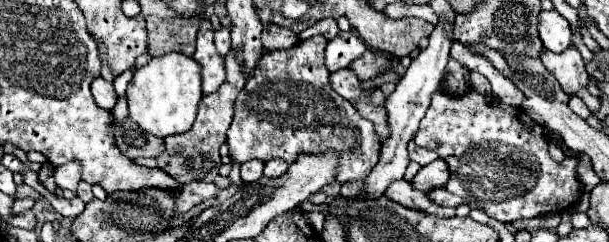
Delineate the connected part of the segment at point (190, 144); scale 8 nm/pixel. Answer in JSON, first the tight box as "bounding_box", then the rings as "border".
{"bounding_box":[157,52,245,182],"border":[[[229,52],[225,56],[225,70],[227,70],[227,80],[221,84],[221,88],[217,92],[201,98],[193,128],[183,132],[183,134],[165,138],[165,150],[157,156],[157,168],[171,174],[173,178],[183,178],[183,180],[191,180],[191,182],[193,180],[213,182],[217,178],[217,172],[221,166],[219,146],[227,140],[227,130],[229,130],[231,120],[233,120],[235,98],[245,86],[241,62],[233,56],[233,52]]]}

